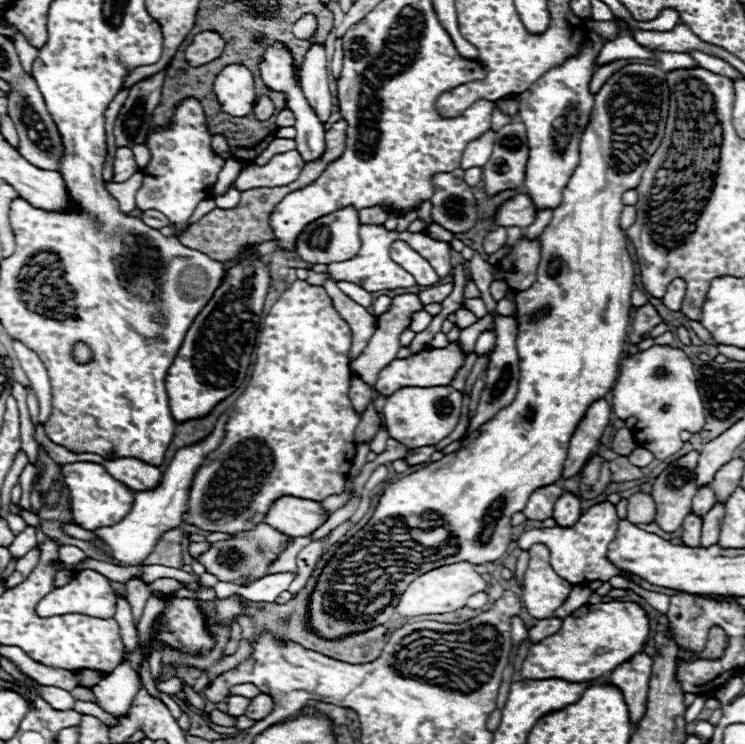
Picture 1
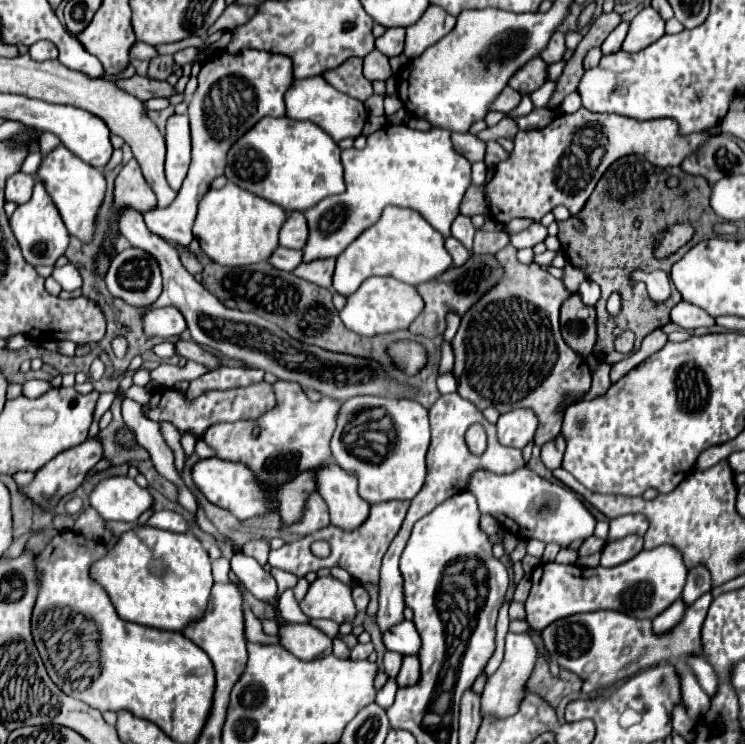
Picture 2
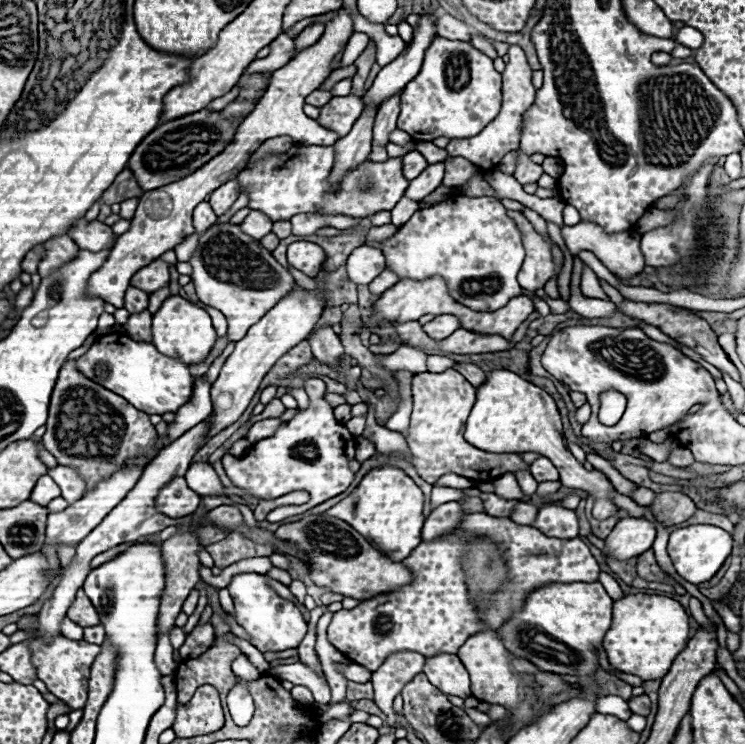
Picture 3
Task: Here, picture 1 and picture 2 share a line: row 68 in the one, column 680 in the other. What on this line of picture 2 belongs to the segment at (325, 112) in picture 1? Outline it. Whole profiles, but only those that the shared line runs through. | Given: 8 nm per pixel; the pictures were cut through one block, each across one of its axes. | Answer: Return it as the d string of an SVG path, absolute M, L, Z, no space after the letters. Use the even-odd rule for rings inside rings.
M684 300L672 308L670 320L684 330L694 330L700 326L712 326L714 324L714 318L706 310L694 306L694 304L688 304Z

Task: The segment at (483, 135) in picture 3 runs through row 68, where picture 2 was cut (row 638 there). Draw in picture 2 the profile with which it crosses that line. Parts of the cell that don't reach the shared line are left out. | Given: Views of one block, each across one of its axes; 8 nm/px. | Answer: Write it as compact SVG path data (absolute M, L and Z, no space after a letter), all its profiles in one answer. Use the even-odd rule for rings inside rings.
M508 632L506 634L504 660L502 660L500 668L488 678L488 682L484 686L484 692L482 692L482 718L484 716L506 718L506 716L512 716L514 712L518 712L520 700L524 700L528 680L530 680L530 676L534 672L534 666L536 666L536 658L538 658L538 650L536 650L536 644L532 642L530 634L526 632Z

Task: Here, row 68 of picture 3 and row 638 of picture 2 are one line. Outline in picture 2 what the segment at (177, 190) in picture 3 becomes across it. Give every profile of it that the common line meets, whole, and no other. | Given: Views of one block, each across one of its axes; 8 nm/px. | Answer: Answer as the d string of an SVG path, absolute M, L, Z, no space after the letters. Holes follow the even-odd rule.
M284 624L278 630L280 646L302 660L316 660L332 654L332 638L310 624Z

